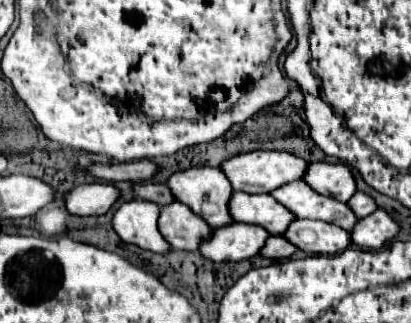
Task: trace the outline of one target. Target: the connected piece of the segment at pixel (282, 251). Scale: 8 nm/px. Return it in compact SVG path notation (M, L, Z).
M271 235L271 237L265 241L265 245L263 245L263 249L261 249L259 255L267 257L267 259L287 259L287 257L291 257L295 251L297 251L297 249L293 249L293 245L289 245L289 241L285 241L285 237Z

